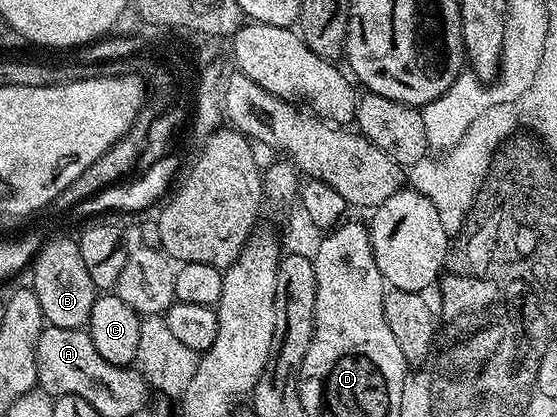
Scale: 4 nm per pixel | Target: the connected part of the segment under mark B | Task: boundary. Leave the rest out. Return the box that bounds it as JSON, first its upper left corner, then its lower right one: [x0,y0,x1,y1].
[31,237,99,329]

